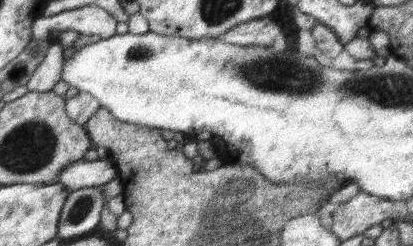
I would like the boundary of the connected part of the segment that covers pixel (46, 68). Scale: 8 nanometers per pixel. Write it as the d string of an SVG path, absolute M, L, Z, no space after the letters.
M54 41L54 45L48 51L48 57L44 59L44 63L38 67L38 71L34 73L32 81L28 83L30 91L38 91L38 93L50 93L58 81L62 81L62 73L64 73L64 63L66 63L66 47L60 45L60 41Z

